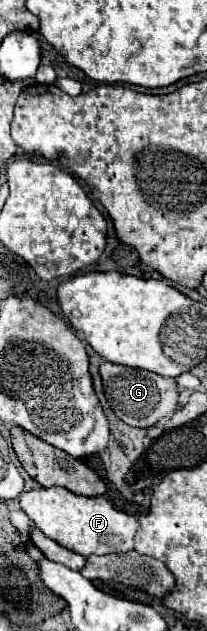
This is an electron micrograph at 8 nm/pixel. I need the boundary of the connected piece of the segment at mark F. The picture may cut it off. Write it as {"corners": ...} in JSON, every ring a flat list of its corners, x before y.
{"corners":[[61,486,51,488,35,488,23,492,19,496,23,512,33,520,33,524,51,540,59,542,61,546,83,554,111,554,111,552,127,552,133,550,133,536,137,532,137,520,124,511,115,507,105,498,87,498,73,494]]}

